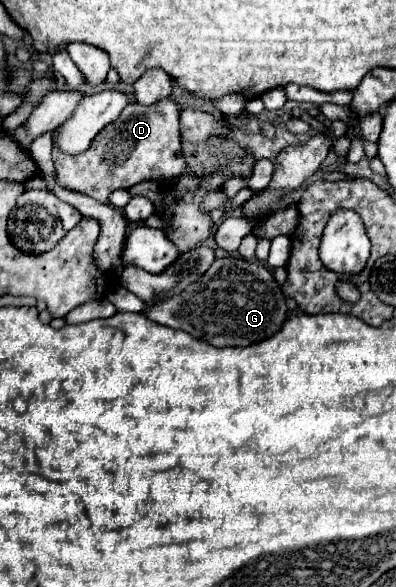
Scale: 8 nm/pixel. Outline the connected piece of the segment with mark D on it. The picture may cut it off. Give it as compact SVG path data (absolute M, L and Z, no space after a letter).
M170 96L150 106L130 102L114 122L110 122L108 126L104 126L104 130L98 132L86 152L64 154L58 146L52 148L56 182L66 190L106 202L108 196L118 188L126 190L144 180L156 180L164 184L166 180L178 178L188 168L184 156L180 154L182 148L178 116L180 104L174 102Z

